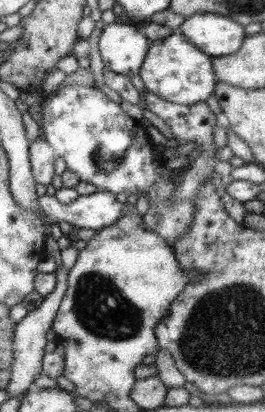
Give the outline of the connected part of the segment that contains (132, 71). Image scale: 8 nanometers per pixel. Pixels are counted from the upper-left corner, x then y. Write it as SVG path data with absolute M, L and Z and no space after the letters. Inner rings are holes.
M136 23L105 25L98 42L104 68L128 77L138 75L151 43Z

